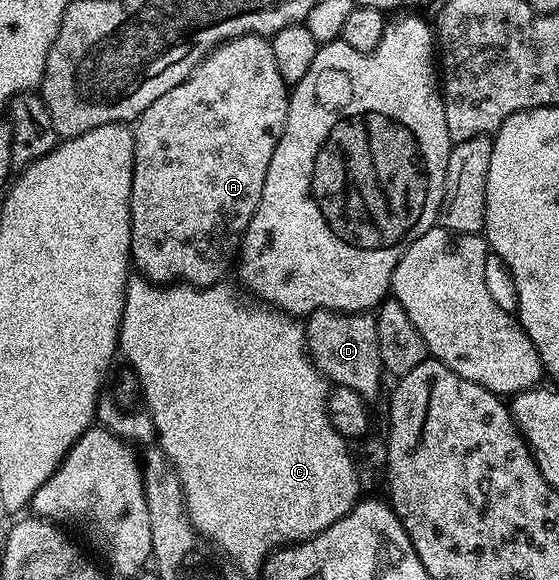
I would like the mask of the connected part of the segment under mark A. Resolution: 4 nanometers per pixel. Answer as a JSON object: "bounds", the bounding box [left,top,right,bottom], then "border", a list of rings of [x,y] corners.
{"bounds":[129,33,290,287],"border":[[[244,33],[241,36],[230,37],[228,40],[221,41],[220,44],[213,46],[206,53],[204,59],[200,61],[191,71],[191,75],[183,83],[179,83],[179,87],[171,87],[171,91],[167,91],[167,95],[159,95],[159,99],[155,99],[155,103],[151,103],[151,107],[147,107],[147,111],[143,111],[140,117],[136,118],[135,130],[133,138],[135,139],[135,155],[133,156],[133,182],[131,183],[131,199],[129,200],[129,221],[133,225],[131,227],[131,261],[134,266],[137,265],[142,274],[148,278],[157,281],[169,281],[172,279],[182,279],[193,287],[204,287],[207,285],[218,284],[222,280],[221,277],[229,269],[229,264],[234,264],[235,258],[238,256],[241,247],[241,238],[245,236],[245,229],[251,223],[251,219],[255,215],[255,207],[259,207],[259,195],[263,195],[263,183],[267,179],[267,167],[271,163],[271,155],[275,155],[275,147],[279,143],[279,139],[283,135],[283,127],[287,123],[287,115],[289,114],[289,95],[290,90],[285,84],[283,75],[279,75],[279,67],[275,67],[275,55],[273,54],[273,46],[264,36],[255,33]]]}

